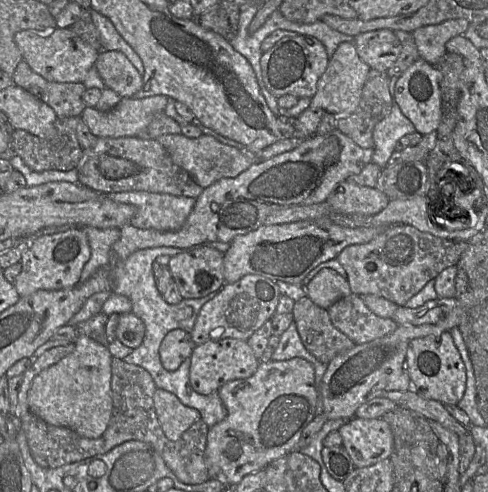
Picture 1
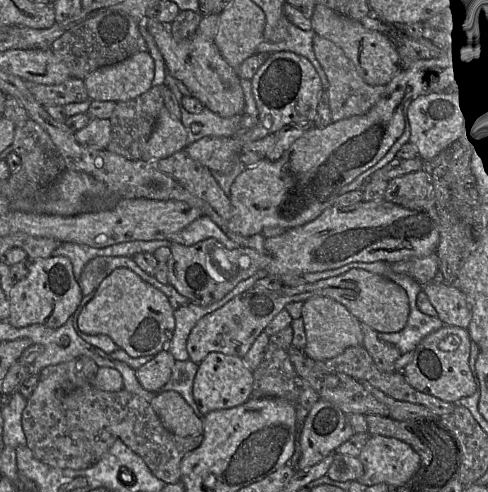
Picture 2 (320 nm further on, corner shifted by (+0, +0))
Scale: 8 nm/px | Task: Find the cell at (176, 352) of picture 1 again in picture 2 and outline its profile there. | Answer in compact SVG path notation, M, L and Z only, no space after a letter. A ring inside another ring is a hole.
M163 349L136 370L138 382L145 390L158 394L170 380L175 361L172 354Z

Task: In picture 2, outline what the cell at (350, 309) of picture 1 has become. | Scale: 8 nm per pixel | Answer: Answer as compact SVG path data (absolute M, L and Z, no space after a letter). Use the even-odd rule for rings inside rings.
M362 324L363 344L369 352L376 366L387 373L395 372L395 362L402 355L392 344L380 339L378 332Z

